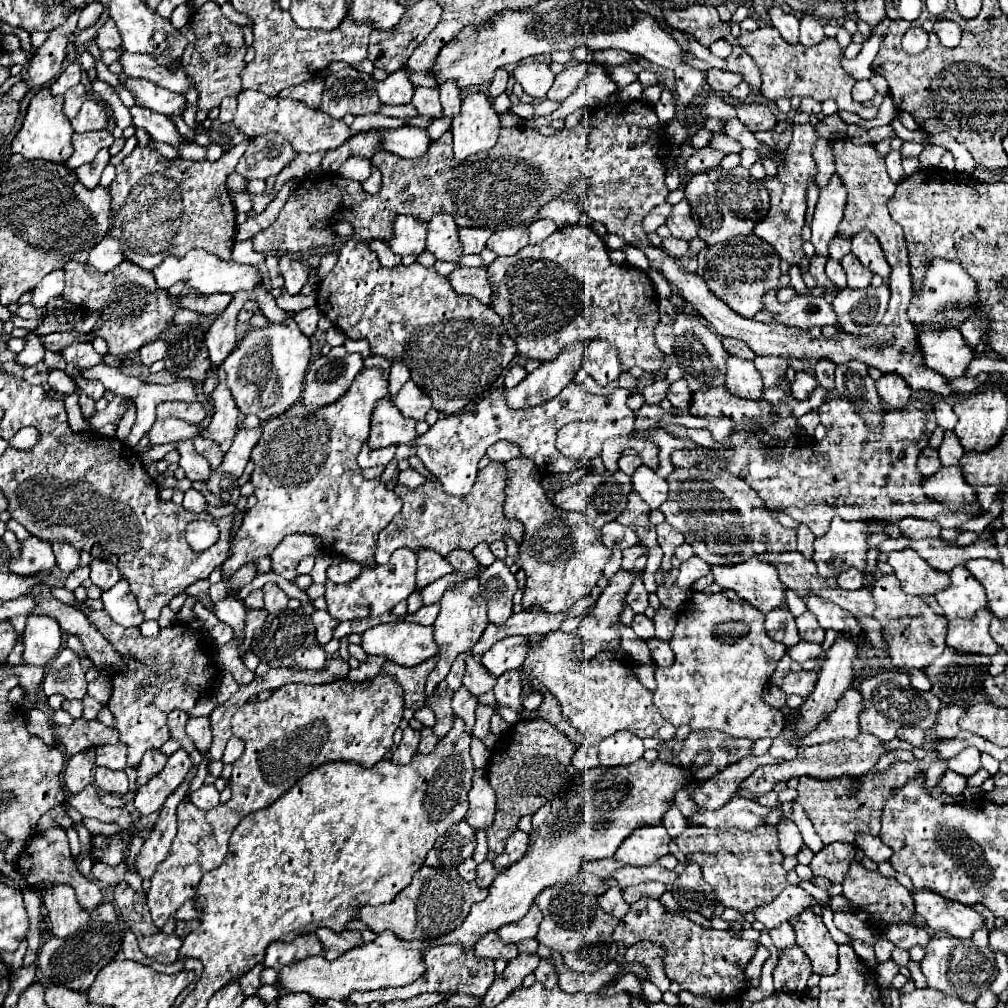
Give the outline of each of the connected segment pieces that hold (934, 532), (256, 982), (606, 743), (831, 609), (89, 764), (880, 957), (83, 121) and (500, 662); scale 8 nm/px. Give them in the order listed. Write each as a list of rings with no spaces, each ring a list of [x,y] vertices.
[[[902,518],[898,522],[900,530],[910,536],[910,538],[926,538],[926,536],[938,536],[940,534],[940,524],[934,520],[920,520],[920,518]]]
[[[256,964],[252,970],[248,970],[246,974],[240,976],[238,982],[240,982],[246,996],[252,996],[258,990],[258,986],[260,986],[260,970],[262,968],[264,968],[264,964]]]
[[[626,730],[602,740],[600,750],[598,750],[600,764],[606,768],[636,762],[642,758],[642,754],[644,754],[642,740],[636,734],[630,734]]]
[[[804,594],[802,602],[806,604],[806,610],[810,614],[816,616],[818,624],[828,630],[836,630],[836,632],[844,632],[850,630],[852,636],[856,636],[860,632],[860,626],[856,622],[856,618],[852,614],[846,614],[846,610],[842,610],[840,606],[834,606],[832,602],[822,602],[822,598],[818,598],[816,594]]]
[[[94,748],[82,750],[66,762],[64,768],[64,786],[70,794],[78,794],[84,786],[92,782],[92,768],[94,768]]]
[[[878,940],[874,945],[874,952],[879,963],[884,963],[891,959],[895,946],[888,940]]]
[[[86,100],[78,112],[78,116],[72,120],[72,128],[76,132],[90,132],[90,130],[102,130],[108,126],[108,114],[106,106],[98,100]]]
[[[510,636],[496,642],[484,656],[482,664],[486,670],[494,676],[502,676],[504,672],[510,672],[514,668],[520,668],[526,660],[530,646],[526,636]]]

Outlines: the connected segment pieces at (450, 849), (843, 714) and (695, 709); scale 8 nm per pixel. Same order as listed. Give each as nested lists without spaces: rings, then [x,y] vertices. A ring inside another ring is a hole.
[[[466,820],[450,828],[448,836],[436,842],[424,864],[428,866],[458,866],[458,862],[472,856],[476,846],[476,830],[468,826]]]
[[[850,688],[840,698],[836,712],[830,714],[830,718],[826,722],[820,722],[818,728],[800,742],[800,748],[808,748],[808,746],[820,744],[820,742],[856,738],[860,734],[860,726],[858,726],[860,714],[862,714],[862,694],[860,694],[860,690]]]
[[[694,592],[690,604],[678,614],[678,624],[674,630],[674,638],[670,640],[670,648],[674,652],[674,664],[668,668],[656,670],[656,690],[654,690],[654,704],[674,728],[676,734],[670,740],[660,742],[666,748],[674,748],[676,744],[684,742],[686,736],[694,730],[720,730],[734,738],[776,738],[784,728],[784,712],[768,706],[762,700],[762,692],[768,686],[768,678],[776,670],[776,664],[786,654],[786,646],[774,642],[766,630],[762,630],[762,622],[754,620],[746,608],[730,608],[726,606],[726,596],[722,594],[708,594],[708,592]],[[728,622],[742,622],[746,624],[748,632],[740,636],[726,634],[724,628]]]

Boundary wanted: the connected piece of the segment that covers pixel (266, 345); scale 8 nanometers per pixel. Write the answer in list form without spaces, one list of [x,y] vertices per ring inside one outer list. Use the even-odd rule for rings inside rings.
[[[290,316],[282,326],[250,328],[240,346],[220,364],[220,370],[226,374],[238,410],[246,416],[256,414],[262,422],[268,422],[276,414],[286,412],[300,398],[308,362],[310,342]]]

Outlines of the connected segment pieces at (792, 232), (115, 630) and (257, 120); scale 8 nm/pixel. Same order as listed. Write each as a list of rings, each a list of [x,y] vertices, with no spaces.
[[[794,112],[794,126],[792,126],[792,140],[790,144],[778,152],[778,172],[776,176],[764,176],[764,186],[770,194],[770,210],[766,214],[766,218],[762,218],[762,222],[756,224],[754,234],[758,238],[762,238],[764,242],[768,242],[770,246],[774,246],[774,250],[778,252],[778,256],[782,260],[786,260],[788,264],[796,264],[804,258],[804,250],[802,250],[802,228],[804,228],[804,212],[806,212],[806,194],[808,188],[814,184],[816,180],[816,162],[812,158],[812,150],[816,146],[816,142],[822,138],[818,134],[818,130],[808,122],[808,114],[804,112]]]
[[[82,606],[80,610],[122,656],[120,672],[112,674],[112,696],[108,710],[116,718],[120,742],[128,746],[128,766],[136,768],[146,750],[156,750],[170,738],[166,726],[168,712],[190,712],[202,694],[214,690],[220,670],[214,662],[212,648],[204,642],[202,634],[186,622],[174,622],[172,626],[162,628],[158,636],[146,638],[138,628],[116,626],[104,610],[98,612],[88,606]]]
[[[246,90],[238,94],[238,110],[234,114],[234,126],[248,134],[250,138],[256,138],[258,134],[266,132],[276,132],[288,138],[288,142],[294,146],[296,154],[312,154],[318,150],[334,150],[342,146],[348,138],[352,138],[352,130],[344,120],[330,118],[330,114],[310,108],[304,102],[290,100],[290,98],[280,98],[280,96],[266,96],[262,92]]]

